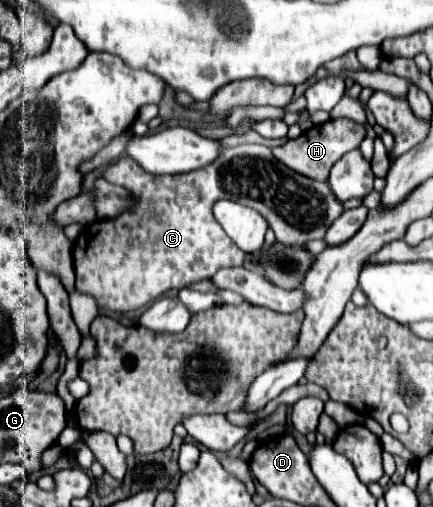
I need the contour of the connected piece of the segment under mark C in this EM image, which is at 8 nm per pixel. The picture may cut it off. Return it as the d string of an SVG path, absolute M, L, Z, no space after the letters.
M239 145L225 149L217 161L203 169L195 169L183 175L149 175L133 159L121 157L105 171L109 183L123 185L137 197L137 205L119 217L91 223L75 241L73 247L73 265L77 275L77 291L91 295L99 309L129 313L137 311L143 305L153 303L169 289L183 289L199 279L211 279L219 267L237 267L243 265L245 253L229 239L223 227L213 217L213 203L217 199L231 201L249 201L249 207L259 211L267 221L277 223L277 241L285 245L305 245L313 239L323 239L325 231L331 227L333 219L343 213L343 205L337 203L327 181L307 179L289 171L283 163L277 163L269 147L263 145Z

